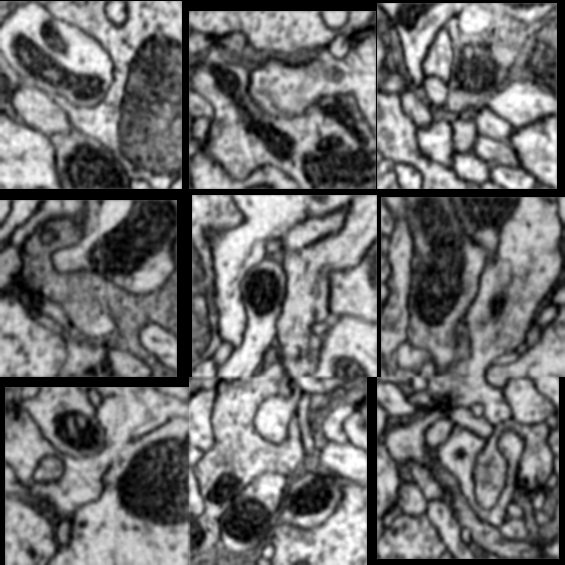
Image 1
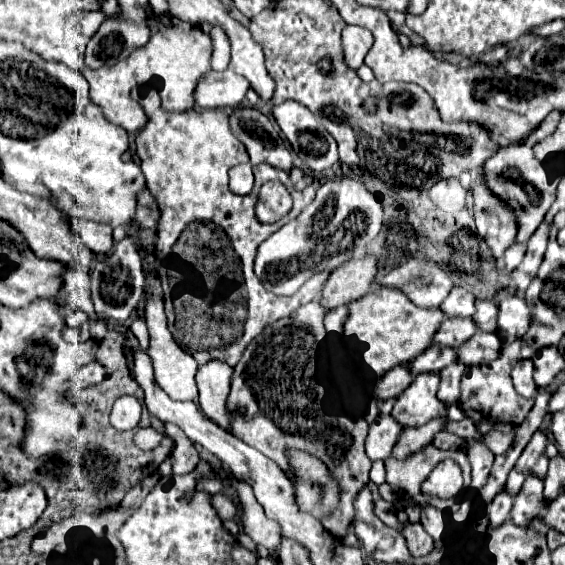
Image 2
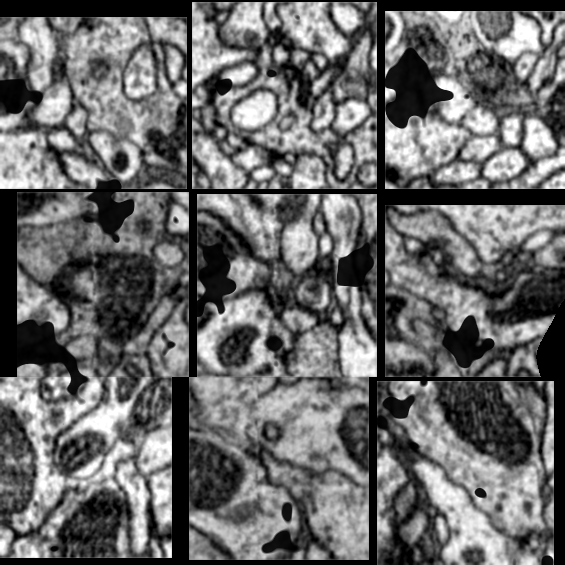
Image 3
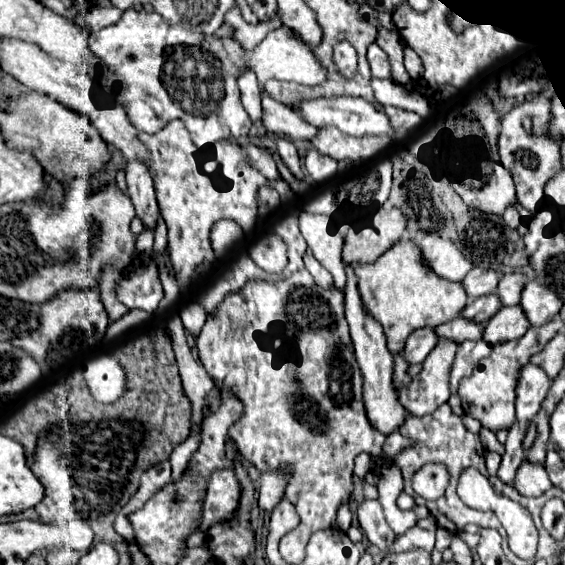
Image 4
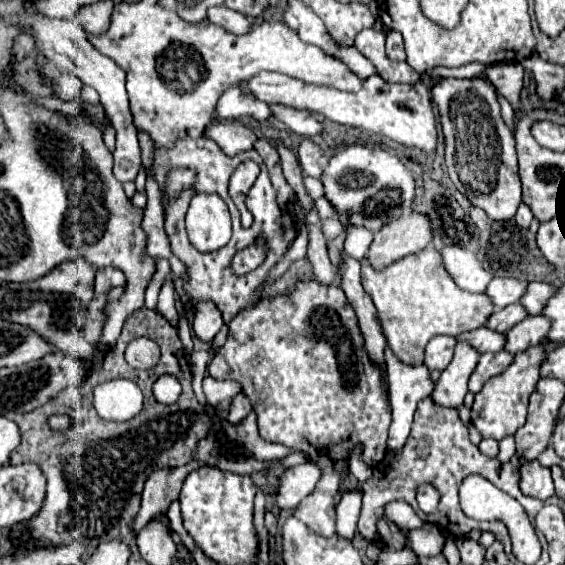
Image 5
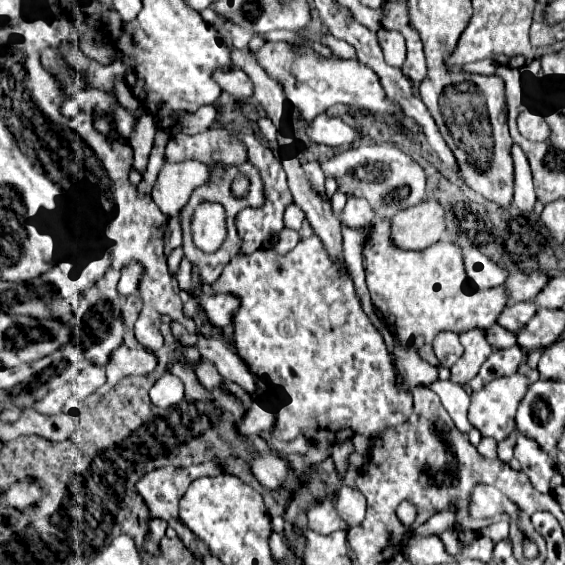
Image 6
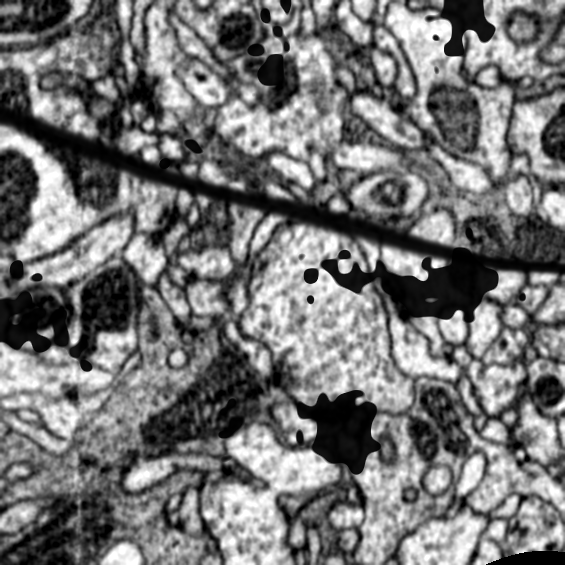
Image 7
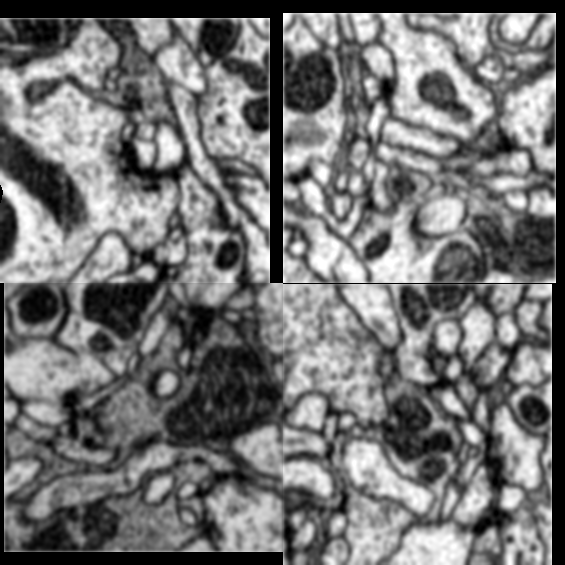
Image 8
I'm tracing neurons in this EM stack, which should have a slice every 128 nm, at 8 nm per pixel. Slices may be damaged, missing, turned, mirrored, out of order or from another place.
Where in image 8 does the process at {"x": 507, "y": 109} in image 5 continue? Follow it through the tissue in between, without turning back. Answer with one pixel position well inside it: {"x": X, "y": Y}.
{"x": 518, "y": 199}

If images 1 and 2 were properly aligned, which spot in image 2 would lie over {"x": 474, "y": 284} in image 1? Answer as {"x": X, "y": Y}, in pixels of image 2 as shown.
{"x": 282, "y": 465}

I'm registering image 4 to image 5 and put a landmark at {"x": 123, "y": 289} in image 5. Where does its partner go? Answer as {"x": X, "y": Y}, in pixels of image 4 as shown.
{"x": 136, "y": 311}

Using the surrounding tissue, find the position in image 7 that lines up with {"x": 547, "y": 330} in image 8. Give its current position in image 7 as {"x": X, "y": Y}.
{"x": 564, "y": 311}

